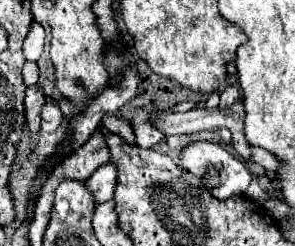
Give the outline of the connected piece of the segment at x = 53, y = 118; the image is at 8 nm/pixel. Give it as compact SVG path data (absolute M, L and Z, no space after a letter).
M46 103L42 107L42 131L54 133L62 125L62 121L64 121L64 115L62 115L62 111L60 111L58 105Z

